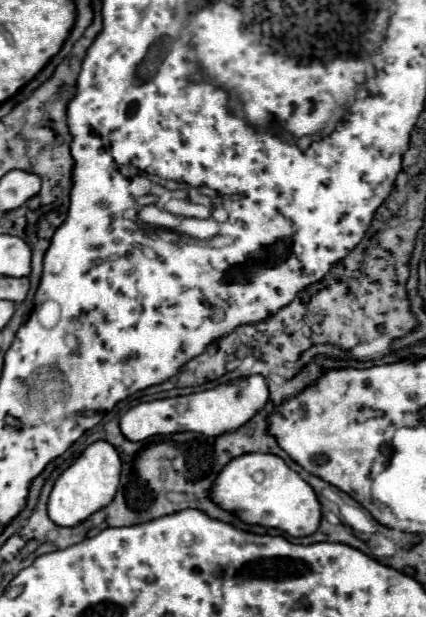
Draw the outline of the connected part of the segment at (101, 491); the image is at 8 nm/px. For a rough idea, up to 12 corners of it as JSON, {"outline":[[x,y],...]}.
{"outline":[[98,440],[56,480],[48,516],[76,526],[118,490],[120,456]]}

